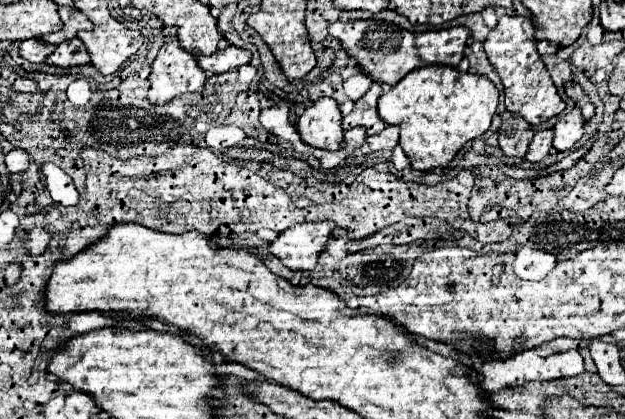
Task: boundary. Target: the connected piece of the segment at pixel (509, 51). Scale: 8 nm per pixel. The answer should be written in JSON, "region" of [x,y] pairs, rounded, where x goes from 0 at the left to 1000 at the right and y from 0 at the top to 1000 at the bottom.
{"region":[[[802,38],[795,62],[773,95],[773,115],[808,205],[811,263],[834,272],[850,301],[859,301],[885,277],[894,277],[904,263],[904,243],[891,224],[891,210],[859,124],[859,100],[853,91],[853,76],[856,62],[846,43]]]}

